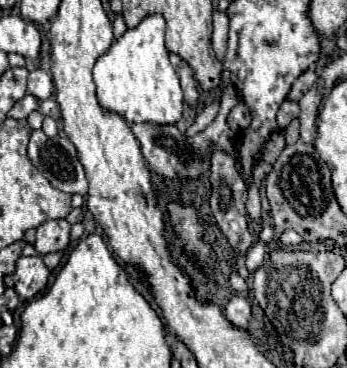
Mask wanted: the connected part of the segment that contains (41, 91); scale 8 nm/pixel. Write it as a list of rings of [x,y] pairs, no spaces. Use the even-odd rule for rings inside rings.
[[[33,69],[33,71],[29,73],[27,93],[35,95],[39,101],[49,99],[51,93],[53,93],[53,81],[51,81],[51,75],[45,73],[43,69]]]

